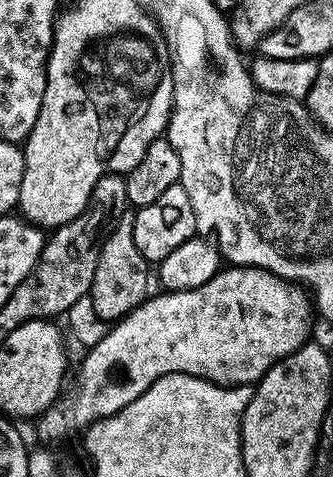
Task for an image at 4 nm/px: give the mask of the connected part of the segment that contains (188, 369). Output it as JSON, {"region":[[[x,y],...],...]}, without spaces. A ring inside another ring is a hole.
{"region":[[[228,266],[225,267],[223,270],[217,272],[216,276],[214,278],[210,278],[210,282],[202,282],[202,286],[194,286],[194,290],[182,290],[181,292],[169,292],[167,290],[161,291],[159,293],[161,296],[155,296],[155,294],[149,295],[147,298],[144,299],[143,302],[139,304],[138,307],[131,312],[128,316],[123,316],[122,319],[115,321],[107,329],[107,331],[104,332],[103,335],[99,337],[95,342],[97,342],[96,345],[93,346],[92,349],[89,350],[88,353],[84,356],[84,361],[80,364],[80,381],[76,384],[76,401],[72,404],[72,420],[76,424],[81,424],[81,426],[87,426],[89,424],[92,424],[96,420],[103,419],[104,416],[114,416],[117,412],[120,412],[122,409],[124,409],[126,406],[130,404],[130,402],[134,402],[134,398],[138,398],[142,393],[147,390],[149,386],[153,384],[154,381],[156,381],[158,378],[162,378],[166,374],[174,374],[175,372],[181,372],[182,374],[186,374],[187,376],[196,376],[200,380],[209,380],[211,384],[222,384],[225,386],[235,386],[237,384],[246,384],[249,386],[255,385],[262,377],[268,373],[271,368],[274,367],[278,363],[279,360],[285,360],[292,352],[297,352],[300,347],[303,346],[303,344],[309,343],[310,337],[308,336],[312,332],[312,316],[314,317],[314,304],[313,301],[310,299],[309,293],[305,291],[303,287],[299,284],[293,284],[287,280],[284,280],[281,278],[281,276],[275,276],[274,274],[270,274],[266,269],[264,268],[242,268],[239,266]]]}

